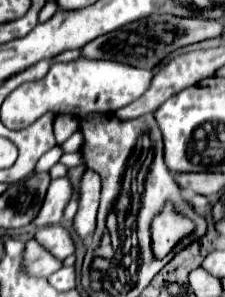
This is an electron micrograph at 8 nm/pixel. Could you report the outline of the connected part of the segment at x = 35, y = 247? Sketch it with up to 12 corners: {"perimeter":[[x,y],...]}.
{"perimeter":[[38,240],[26,242],[24,266],[34,276],[62,268]]}

